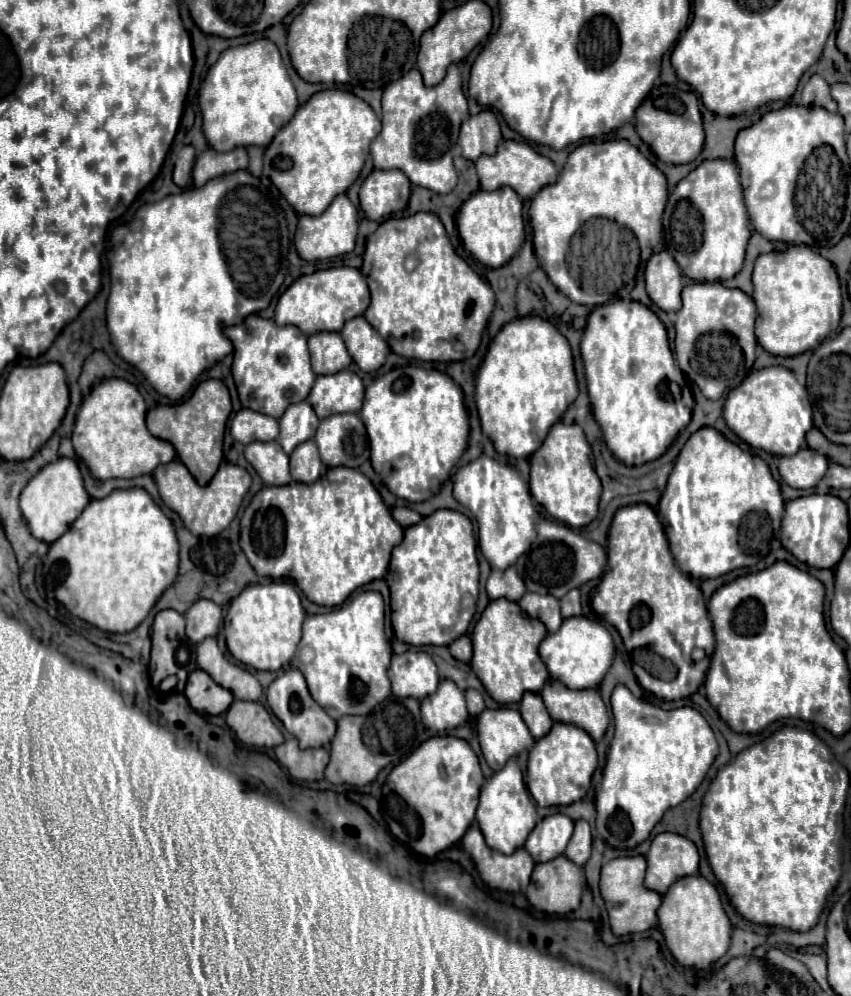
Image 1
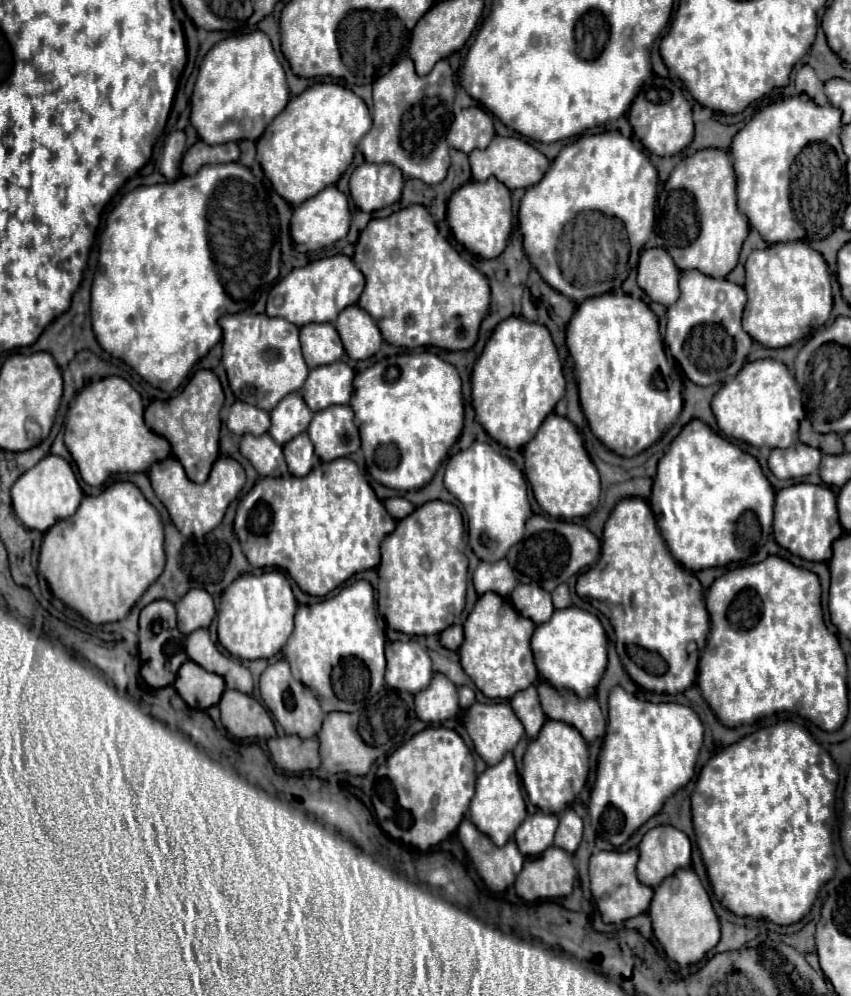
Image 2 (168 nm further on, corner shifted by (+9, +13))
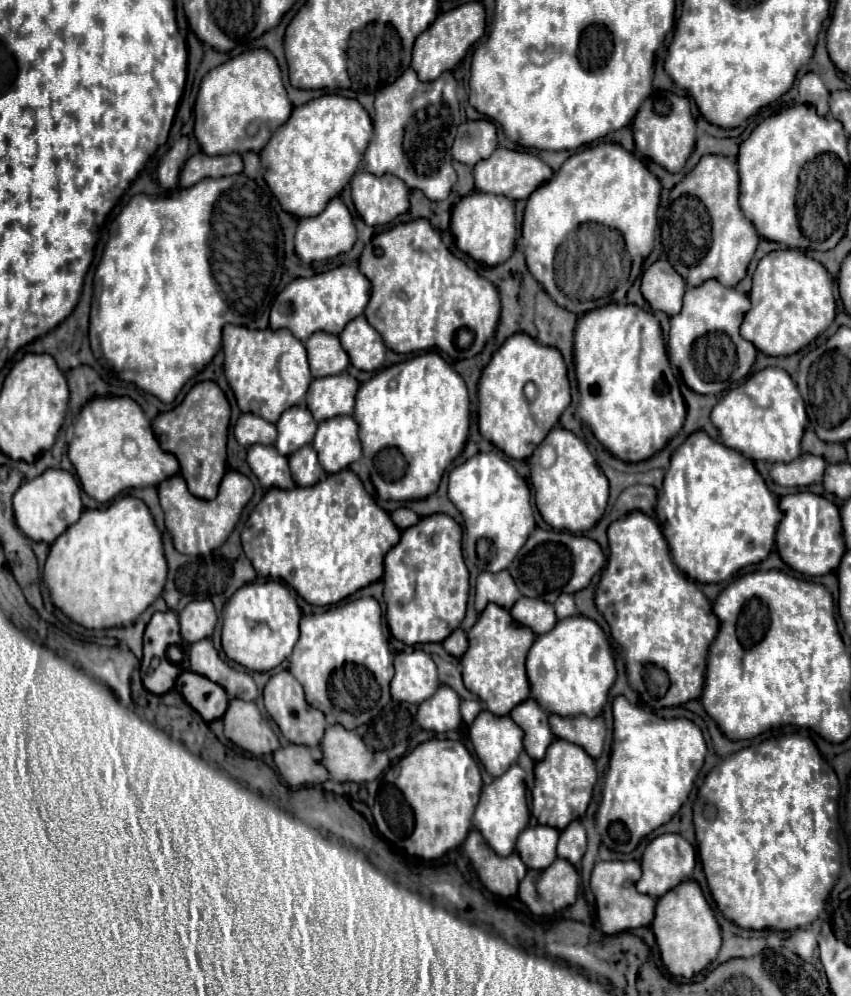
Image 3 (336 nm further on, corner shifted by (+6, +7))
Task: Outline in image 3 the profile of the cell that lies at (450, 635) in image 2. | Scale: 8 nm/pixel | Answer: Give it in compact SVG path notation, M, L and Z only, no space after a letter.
M456 629L450 637L446 637L442 641L444 649L454 655L454 657L462 657L466 653L466 647L468 647L468 641L466 641L466 633L462 629Z

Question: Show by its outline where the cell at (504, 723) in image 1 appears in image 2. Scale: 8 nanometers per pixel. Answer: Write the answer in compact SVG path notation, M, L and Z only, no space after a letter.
M475 703L465 713L465 729L475 745L475 751L487 765L497 765L505 753L513 751L517 741L523 737L523 725L515 717L513 709L507 703Z

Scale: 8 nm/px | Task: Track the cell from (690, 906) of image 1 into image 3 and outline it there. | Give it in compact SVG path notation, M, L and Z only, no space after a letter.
M694 879L682 881L678 887L674 887L674 891L668 891L662 895L662 899L658 899L656 917L650 927L656 935L664 965L676 977L690 979L694 973L700 973L710 961L714 961L720 951L720 925Z

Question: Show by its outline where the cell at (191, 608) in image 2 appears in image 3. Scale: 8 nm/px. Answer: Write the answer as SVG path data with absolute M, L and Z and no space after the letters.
M210 599L194 601L184 607L180 613L180 635L186 643L196 643L198 639L206 639L212 635L216 627L216 609Z

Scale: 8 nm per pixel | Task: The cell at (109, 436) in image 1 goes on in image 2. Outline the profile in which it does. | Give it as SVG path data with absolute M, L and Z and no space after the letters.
M107 377L97 383L89 383L75 397L65 421L65 447L69 449L73 461L77 463L79 475L87 485L101 487L113 473L145 473L155 461L163 461L171 455L169 443L145 425L143 411L145 407L141 395L121 377Z

